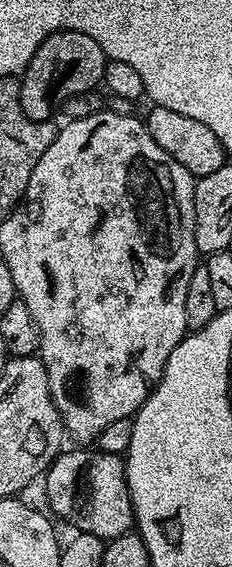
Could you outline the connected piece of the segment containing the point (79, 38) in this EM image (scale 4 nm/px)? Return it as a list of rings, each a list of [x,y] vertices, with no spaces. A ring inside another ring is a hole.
[[[52,32],[41,46],[37,46],[37,54],[29,62],[29,66],[19,80],[19,97],[21,110],[30,120],[51,120],[54,112],[58,113],[63,103],[73,94],[90,92],[100,87],[103,71],[107,65],[107,55],[89,38],[89,34],[80,32]]]

